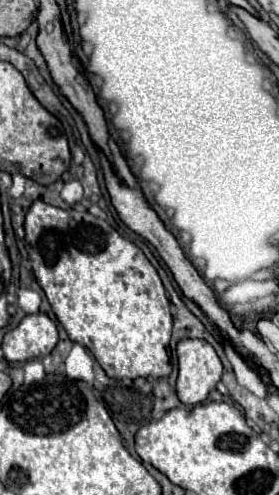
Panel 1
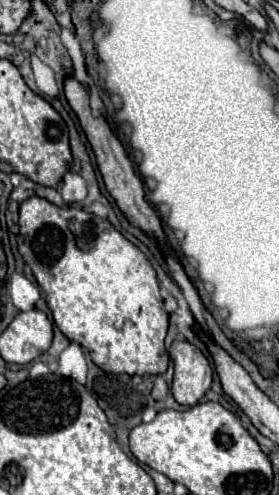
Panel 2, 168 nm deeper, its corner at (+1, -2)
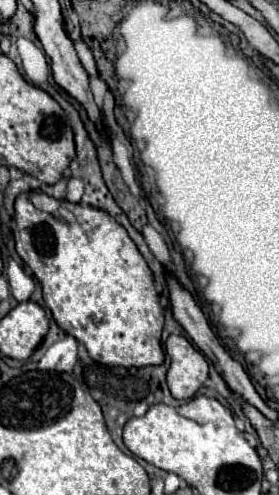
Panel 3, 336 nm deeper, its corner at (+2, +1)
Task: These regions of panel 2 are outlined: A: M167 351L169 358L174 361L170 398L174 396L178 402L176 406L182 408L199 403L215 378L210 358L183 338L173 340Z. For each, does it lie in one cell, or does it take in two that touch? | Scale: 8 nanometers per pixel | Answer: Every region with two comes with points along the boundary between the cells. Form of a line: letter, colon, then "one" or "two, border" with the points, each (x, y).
A: one

